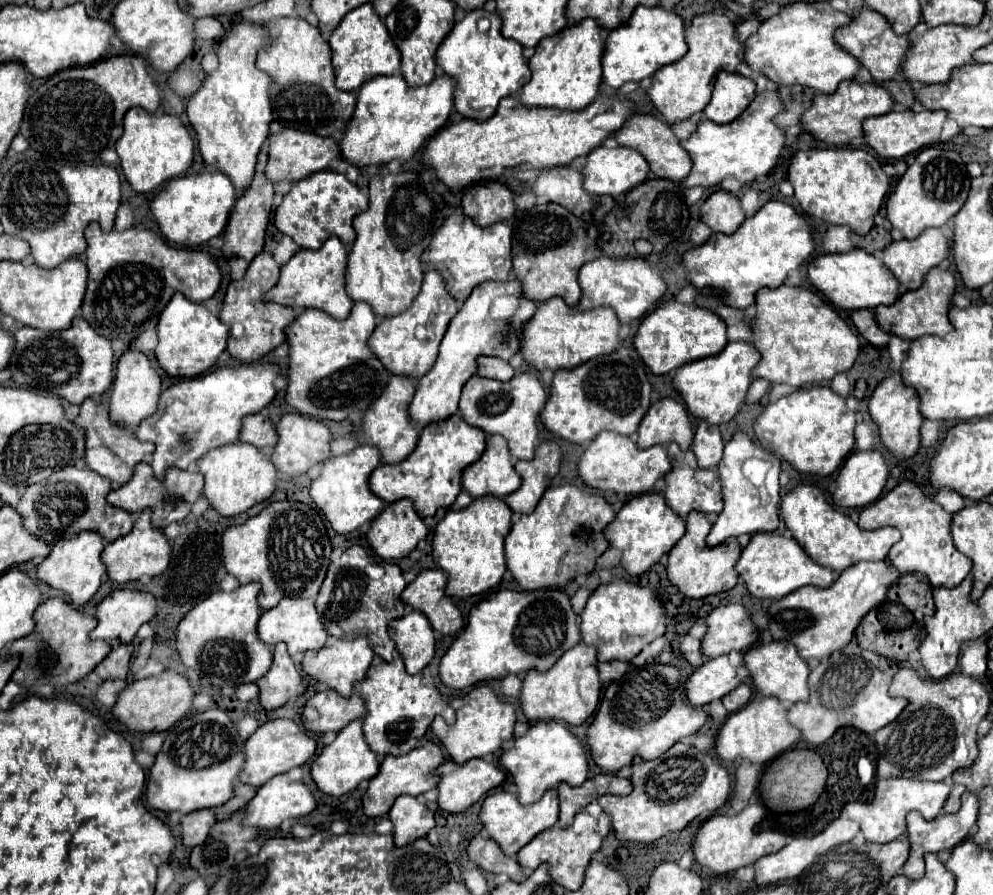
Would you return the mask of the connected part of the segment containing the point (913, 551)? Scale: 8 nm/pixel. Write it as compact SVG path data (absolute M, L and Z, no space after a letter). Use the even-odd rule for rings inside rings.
M901 482L891 492L875 500L861 510L859 528L877 530L881 526L895 526L901 532L901 540L891 550L891 564L901 572L923 572L931 580L931 586L955 588L971 572L971 560L961 556L951 538L951 514L947 514L937 502L927 498L913 482Z

